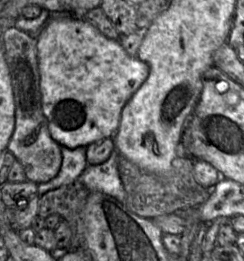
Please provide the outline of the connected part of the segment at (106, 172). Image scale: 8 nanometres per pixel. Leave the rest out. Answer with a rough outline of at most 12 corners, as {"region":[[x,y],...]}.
{"region":[[115,148],[105,162],[88,164],[79,180],[90,191],[126,205]]}

